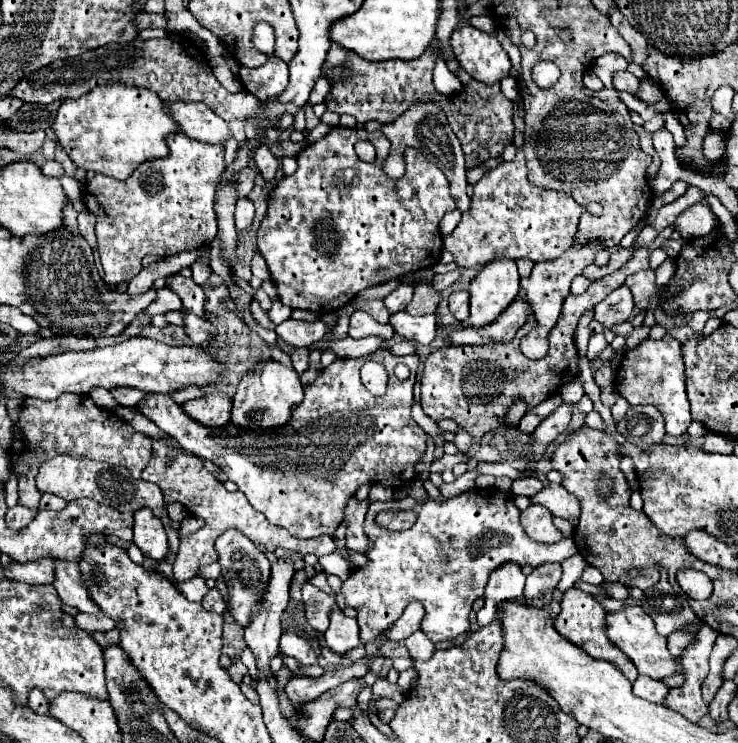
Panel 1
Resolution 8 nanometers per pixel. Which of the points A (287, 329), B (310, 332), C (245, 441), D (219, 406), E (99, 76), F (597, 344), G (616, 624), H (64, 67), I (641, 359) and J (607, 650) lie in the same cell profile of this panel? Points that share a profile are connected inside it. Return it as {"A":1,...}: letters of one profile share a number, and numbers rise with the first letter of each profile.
{"A":1,"B":1,"C":2,"D":3,"E":4,"F":5,"G":6,"H":4,"I":7,"J":8}

